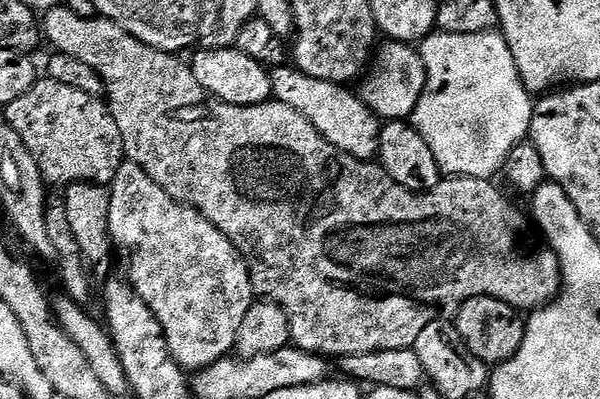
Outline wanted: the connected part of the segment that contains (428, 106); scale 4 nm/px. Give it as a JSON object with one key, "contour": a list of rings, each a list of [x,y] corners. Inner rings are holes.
{"contour":[[[434,31],[420,42],[425,64],[423,95],[411,123],[423,135],[442,174],[484,181],[502,172],[508,153],[529,135],[534,98],[521,81],[511,47],[500,32],[447,34]]]}

